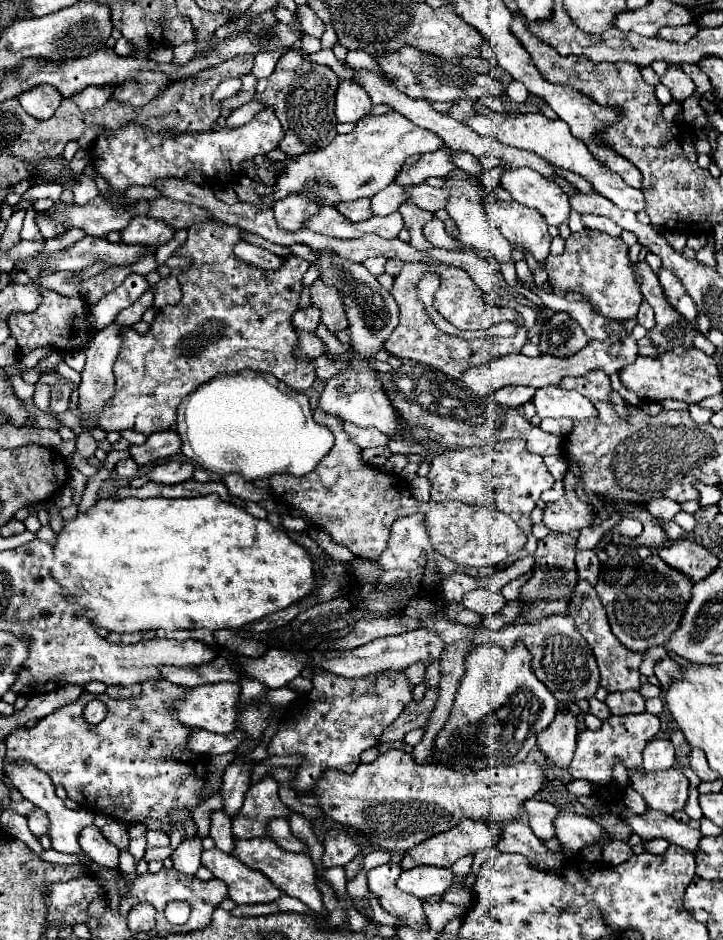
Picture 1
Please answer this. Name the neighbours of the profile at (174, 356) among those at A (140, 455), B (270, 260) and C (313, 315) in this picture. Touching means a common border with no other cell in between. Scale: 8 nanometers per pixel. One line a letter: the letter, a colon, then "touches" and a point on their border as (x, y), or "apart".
A: touches (160, 431)
B: touches (253, 265)
C: touches (291, 322)

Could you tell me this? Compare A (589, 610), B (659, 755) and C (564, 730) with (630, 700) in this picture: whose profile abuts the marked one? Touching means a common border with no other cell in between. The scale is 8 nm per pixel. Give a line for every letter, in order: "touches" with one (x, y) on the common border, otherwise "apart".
A: touches (624, 691)
B: apart
C: apart

